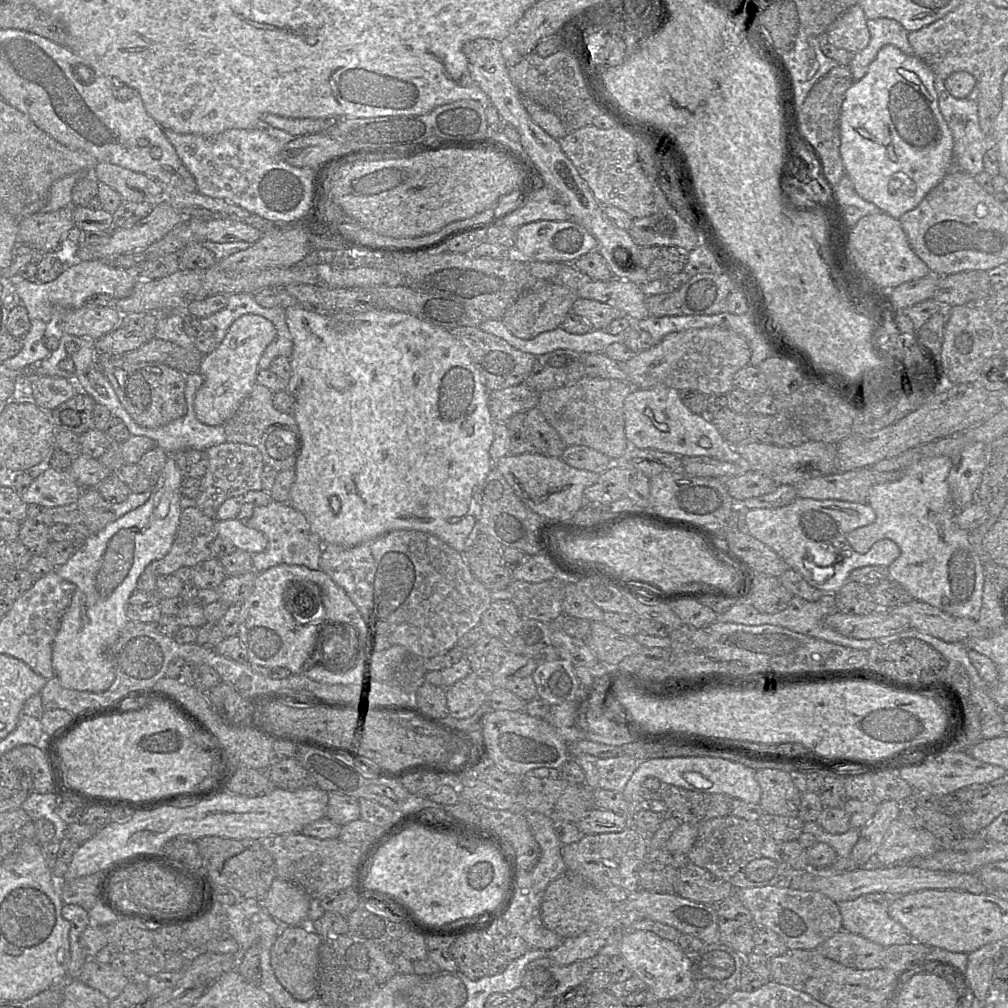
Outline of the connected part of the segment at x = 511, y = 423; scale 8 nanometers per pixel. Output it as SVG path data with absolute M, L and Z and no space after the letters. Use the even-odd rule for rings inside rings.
M538 407L514 415L507 423L510 454L535 453L561 458L566 444Z

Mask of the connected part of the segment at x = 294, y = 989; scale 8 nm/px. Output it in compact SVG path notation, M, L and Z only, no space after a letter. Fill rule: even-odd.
M308 925L282 927L271 948L271 966L281 985L297 1000L317 995L317 954L322 937Z

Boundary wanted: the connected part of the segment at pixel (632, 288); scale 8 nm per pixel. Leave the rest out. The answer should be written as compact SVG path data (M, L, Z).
M592 280L578 290L577 296L606 303L637 320L650 316L642 286L628 280Z

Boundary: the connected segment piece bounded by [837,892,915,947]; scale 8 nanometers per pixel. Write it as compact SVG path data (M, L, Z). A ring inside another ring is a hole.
M873 892L854 900L837 902L842 915L842 930L859 934L884 947L913 943L915 940L910 932L888 914L892 896L892 893Z

